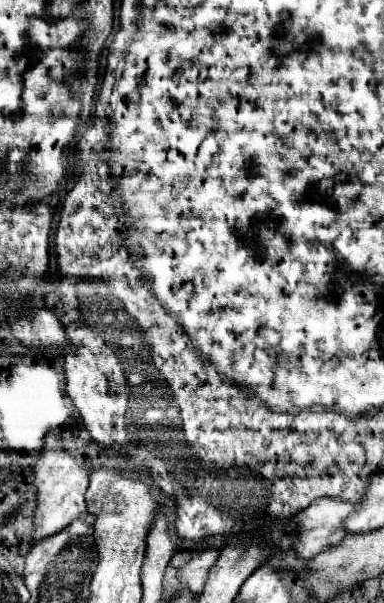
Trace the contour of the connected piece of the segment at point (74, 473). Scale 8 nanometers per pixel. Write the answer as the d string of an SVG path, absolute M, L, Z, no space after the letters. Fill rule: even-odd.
M48 434L44 443L41 458L33 466L33 484L37 488L35 530L33 530L33 538L31 538L33 544L65 530L75 520L93 524L93 516L87 512L87 502L85 502L85 492L89 486L89 468L87 468L85 460L63 452L60 448L59 437L54 434Z

